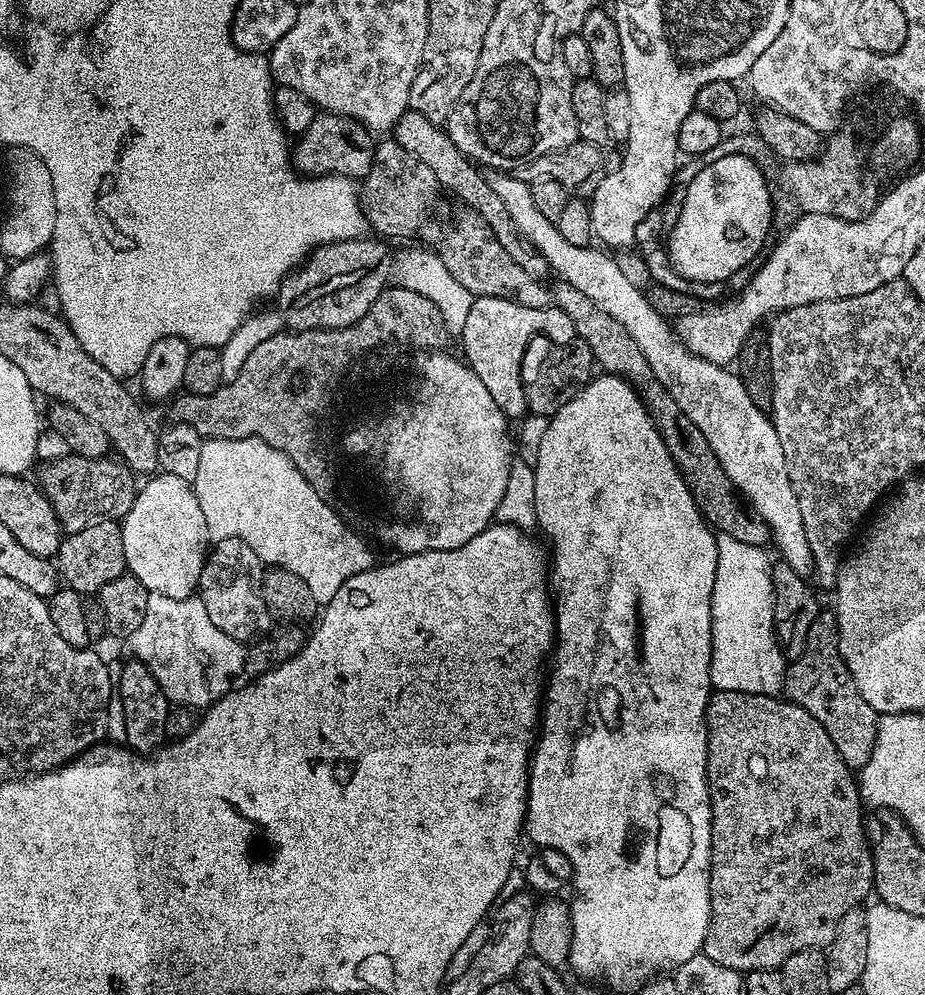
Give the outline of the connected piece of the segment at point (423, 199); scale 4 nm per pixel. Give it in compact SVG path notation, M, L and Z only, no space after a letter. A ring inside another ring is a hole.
M384 139L375 145L375 160L368 176L362 180L362 207L367 223L392 236L420 235L428 240L440 232L440 224L432 220L432 215L440 204L441 189L434 174L419 158L402 150L395 140Z

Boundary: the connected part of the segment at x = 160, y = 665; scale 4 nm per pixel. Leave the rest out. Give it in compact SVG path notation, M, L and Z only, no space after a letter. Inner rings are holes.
M196 594L184 600L149 595L142 626L134 630L130 644L131 655L154 674L164 697L173 705L211 708L212 703L233 691L236 675L246 668L245 645L210 622L210 614L206 614L206 606Z

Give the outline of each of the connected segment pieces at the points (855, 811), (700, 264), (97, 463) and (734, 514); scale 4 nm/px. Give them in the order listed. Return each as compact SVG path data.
M716 690L708 699L706 719L708 797L712 803L712 870L708 878L712 921L708 923L708 937L704 940L702 952L703 955L714 958L718 966L726 966L741 974L776 970L786 962L786 958L790 958L790 954L798 954L811 948L827 949L829 942L834 938L834 930L838 930L842 914L846 914L851 908L861 907L869 899L867 896L873 895L872 850L866 835L866 812L862 807L858 780L853 769L848 768L846 762L842 762L834 742L830 742L818 718L814 718L814 714L802 710L802 706L787 699L766 694Z
M745 154L720 158L695 175L694 180L683 189L684 201L672 224L672 233L666 237L666 249L671 267L678 275L685 276L685 281L728 282L735 272L742 271L752 259L755 261L765 251L769 243L768 231L772 228L772 192L768 189L763 170L750 157Z
M59 456L57 460L41 463L38 487L44 491L58 522L65 533L86 530L99 520L123 521L138 491L138 480L128 465L119 458L86 458Z
M556 282L556 285L551 285L550 300L555 307L568 315L570 322L574 322L578 339L590 346L590 354L594 354L597 365L605 373L627 380L640 395L640 400L648 408L652 421L656 423L656 429L666 442L666 450L674 458L686 486L692 491L692 497L709 525L717 533L738 538L738 542L750 542L750 546L764 548L769 543L770 533L762 514L758 514L758 510L754 510L754 506L733 486L730 478L726 476L726 470L722 470L718 462L718 454L710 450L710 442L706 442L702 430L698 430L698 426L694 426L694 422L690 422L690 418L682 414L682 406L678 406L678 402L670 398L662 382L658 382L654 370L650 370L650 362L646 362L642 350L638 350L638 342L630 338L626 326L610 318L610 314L594 306L594 302L590 302L590 298L582 294L582 290L574 290L574 286L569 284Z

